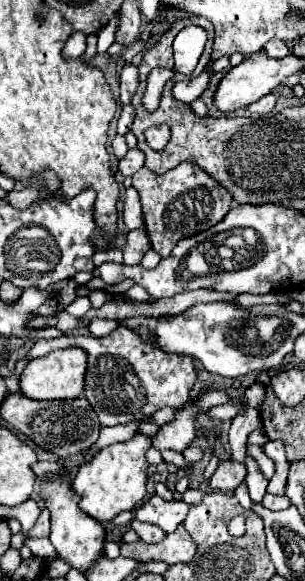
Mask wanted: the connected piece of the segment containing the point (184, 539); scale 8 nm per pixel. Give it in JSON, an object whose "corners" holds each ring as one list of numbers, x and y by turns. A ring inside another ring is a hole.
{"corners":[[179,525,173,533,165,533,165,537,155,545,141,539,135,543,121,543,121,555,137,561,165,561,169,565,175,565,193,559,195,543,183,525]]}

